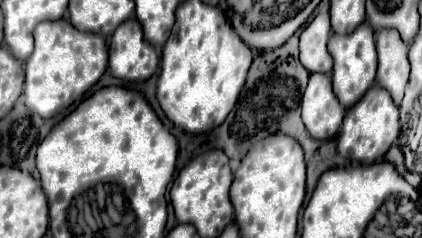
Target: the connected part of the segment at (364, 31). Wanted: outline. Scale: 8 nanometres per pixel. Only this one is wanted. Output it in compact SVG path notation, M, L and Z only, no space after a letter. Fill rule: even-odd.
M362 23L356 27L354 33L350 35L338 35L332 33L328 39L328 51L334 59L334 69L332 69L332 81L334 89L338 95L338 101L342 103L344 109L352 107L374 83L376 77L376 47L374 47L374 31L368 23Z

